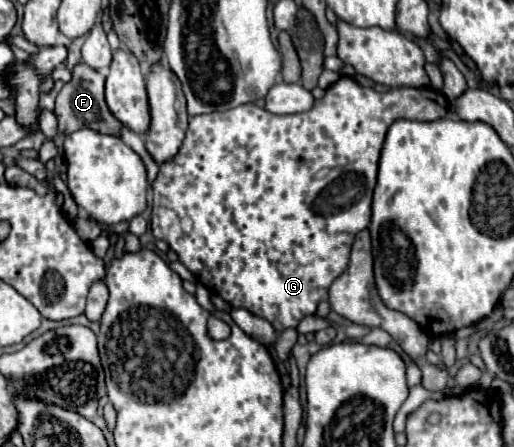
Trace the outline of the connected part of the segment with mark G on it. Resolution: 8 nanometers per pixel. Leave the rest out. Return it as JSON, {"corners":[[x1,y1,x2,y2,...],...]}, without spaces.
{"corners":[[342,75,336,83,332,83,326,89,326,95,318,99,312,109,302,113,274,115,254,103,246,103,224,113,214,111,208,115,196,115,190,119,180,151,170,161,160,165,158,177,152,183,152,233,156,239,162,239,170,245,170,249,178,255,178,259,196,275,196,279,202,285,206,285,208,291,220,295,232,307,242,307,252,315,266,319,276,331,296,327,302,317,314,315,320,301,328,299,328,287,348,267,354,235,360,229,366,229,370,223,370,205,372,205,372,191,376,187,376,169,388,127,398,119,438,121,444,117,448,117,448,99,430,87,422,87,422,89,398,87,380,93,376,89,358,85,356,81,352,81,352,77,346,75]]}

